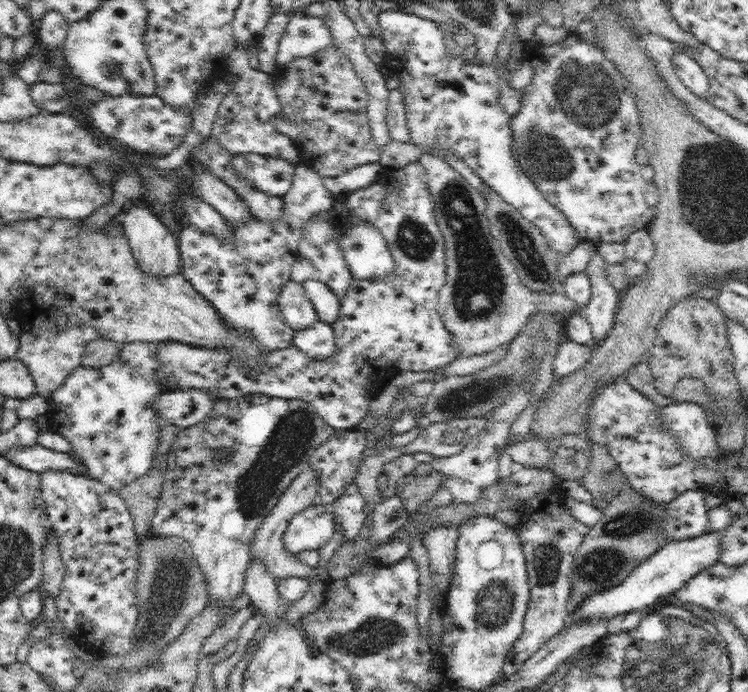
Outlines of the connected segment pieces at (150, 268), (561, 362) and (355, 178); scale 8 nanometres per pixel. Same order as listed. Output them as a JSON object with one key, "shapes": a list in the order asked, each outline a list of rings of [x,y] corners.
{"shapes":[[[[136,200],[135,204],[124,209],[118,215],[118,219],[123,225],[123,231],[126,240],[129,242],[128,246],[131,248],[132,256],[144,272],[155,274],[155,276],[172,276],[172,274],[180,272],[181,254],[176,238],[164,226],[160,217],[154,213],[152,206]]],[[[563,338],[557,348],[553,361],[553,376],[562,378],[581,369],[593,355],[595,344],[580,344],[572,339]]],[[[370,163],[368,166],[356,167],[334,178],[323,178],[323,185],[333,194],[350,192],[370,186],[376,180],[378,172],[380,172],[380,163]]]]}

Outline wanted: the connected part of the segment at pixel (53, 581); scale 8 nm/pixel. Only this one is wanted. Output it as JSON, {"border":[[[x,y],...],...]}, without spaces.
{"border":[[[50,527],[50,532],[45,534],[46,546],[43,554],[43,577],[41,580],[41,590],[48,596],[56,598],[60,594],[65,566],[60,555],[60,545],[58,544],[55,532]]]}

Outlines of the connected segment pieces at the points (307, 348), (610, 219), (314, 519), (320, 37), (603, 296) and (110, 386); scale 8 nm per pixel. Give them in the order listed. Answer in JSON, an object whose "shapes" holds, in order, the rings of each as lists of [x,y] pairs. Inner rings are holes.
{"shapes":[[[[316,321],[307,329],[293,331],[292,345],[300,349],[306,359],[326,360],[336,354],[333,325]]],[[[574,32],[562,41],[550,46],[540,45],[536,41],[528,40],[523,44],[523,56],[533,66],[533,84],[524,89],[520,110],[511,118],[512,154],[518,161],[521,169],[533,179],[539,191],[553,206],[558,207],[564,213],[567,222],[576,230],[576,235],[582,240],[591,240],[597,244],[604,242],[621,242],[636,230],[647,229],[655,218],[655,207],[651,207],[644,196],[645,181],[640,177],[640,166],[636,162],[635,152],[640,146],[642,127],[640,124],[639,110],[635,104],[635,97],[629,92],[624,74],[610,62],[608,56],[599,47],[578,37]]],[[[315,500],[308,508],[292,516],[282,541],[285,550],[296,558],[303,551],[323,548],[335,531],[332,509]]],[[[296,13],[289,18],[275,57],[279,74],[292,59],[313,56],[333,42],[330,29],[321,18],[306,13]]],[[[596,250],[583,271],[591,284],[590,300],[584,307],[584,314],[590,323],[595,343],[604,340],[612,330],[621,300],[620,292],[610,284],[606,276],[606,265],[608,264]]],[[[134,341],[121,345],[120,354],[110,364],[92,368],[77,366],[47,397],[46,414],[52,418],[51,430],[62,435],[72,445],[70,454],[82,463],[84,475],[119,492],[124,485],[136,481],[152,468],[154,456],[158,454],[162,424],[153,402],[168,390],[163,384],[164,379],[155,357],[155,343]]]]}

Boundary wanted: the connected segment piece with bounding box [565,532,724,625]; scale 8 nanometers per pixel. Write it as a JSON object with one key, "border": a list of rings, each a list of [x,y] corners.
{"border":[[[706,532],[696,538],[666,542],[651,558],[636,566],[636,569],[632,570],[618,586],[613,586],[610,590],[590,593],[571,614],[570,622],[565,625],[588,618],[610,620],[618,614],[646,608],[654,604],[658,598],[674,596],[674,592],[680,590],[690,578],[720,562],[720,554],[724,552],[722,535],[722,532]]]}

